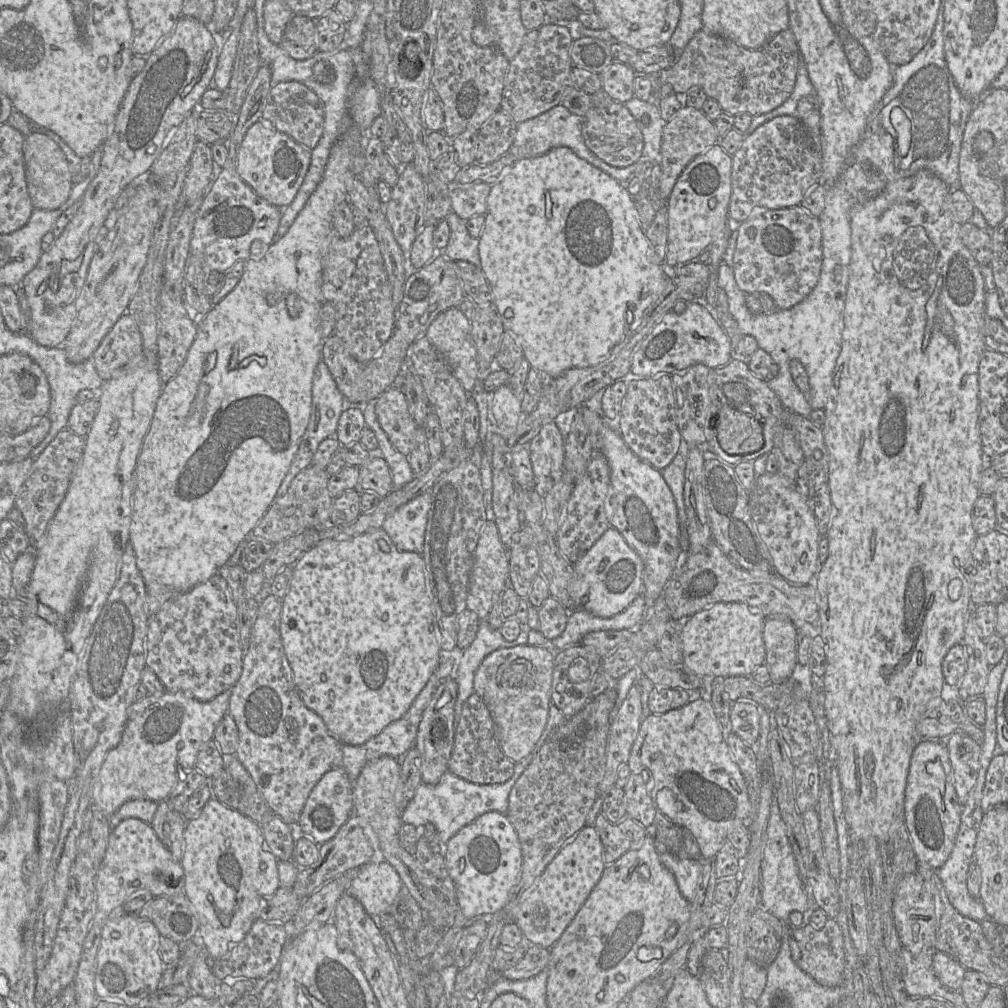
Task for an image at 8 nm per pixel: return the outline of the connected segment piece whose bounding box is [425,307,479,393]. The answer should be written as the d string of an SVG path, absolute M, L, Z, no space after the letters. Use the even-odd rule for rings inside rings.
M457 308L440 313L427 329L425 336L442 355L464 390L471 393L478 379L477 349L471 333L471 321Z

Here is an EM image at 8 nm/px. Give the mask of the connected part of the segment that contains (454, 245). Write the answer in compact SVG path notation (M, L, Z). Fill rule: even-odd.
M450 212L445 220L450 227L451 234L447 246L443 249L443 255L452 261L464 260L480 267L479 239L469 234L466 220L454 212Z

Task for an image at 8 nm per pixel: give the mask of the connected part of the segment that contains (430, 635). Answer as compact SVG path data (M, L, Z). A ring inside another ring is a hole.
M383 529L348 539L320 540L293 565L294 575L283 598L281 636L291 666L294 681L304 704L318 714L328 731L340 742L362 745L380 734L390 723L400 719L426 686L440 659L438 626L431 599L426 566L421 554L399 550Z

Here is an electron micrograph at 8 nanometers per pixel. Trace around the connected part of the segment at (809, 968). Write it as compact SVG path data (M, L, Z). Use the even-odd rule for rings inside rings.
M828 919L821 928L809 924L790 928L788 943L792 960L818 984L824 987L836 987L842 983L846 961L844 938L839 924L834 919Z

